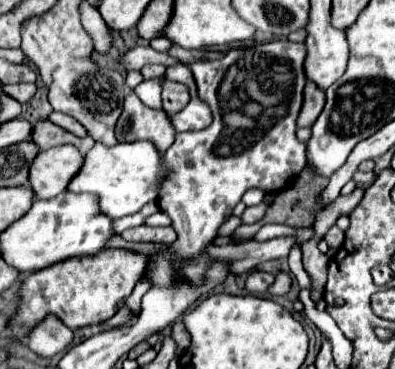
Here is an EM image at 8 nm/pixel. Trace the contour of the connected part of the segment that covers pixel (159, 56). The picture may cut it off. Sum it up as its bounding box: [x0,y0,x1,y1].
[121,47,179,71]

